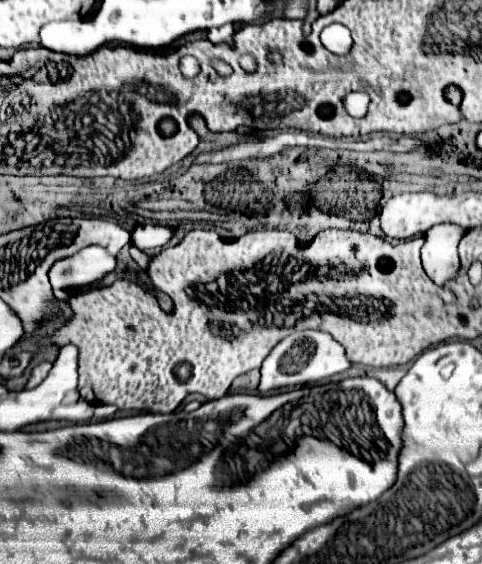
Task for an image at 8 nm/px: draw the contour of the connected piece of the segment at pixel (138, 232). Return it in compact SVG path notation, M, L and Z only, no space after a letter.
M146 223L146 225L138 225L132 231L132 243L146 251L146 249L156 249L162 247L170 241L170 237L174 235L174 231L170 227L164 225L154 225L154 223Z

